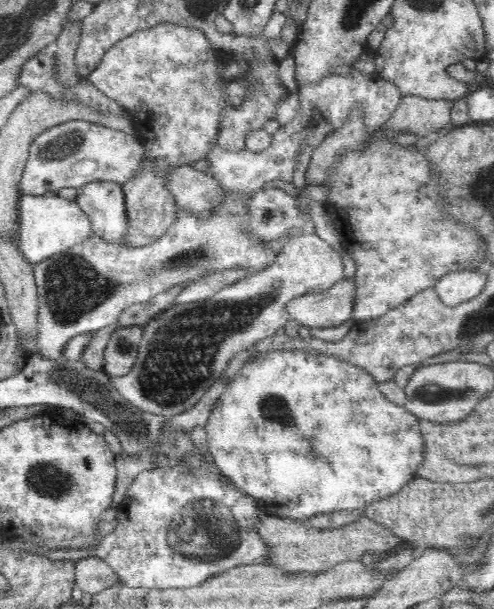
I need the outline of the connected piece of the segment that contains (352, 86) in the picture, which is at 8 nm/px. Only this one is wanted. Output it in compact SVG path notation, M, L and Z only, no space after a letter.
M354 70L350 76L336 74L326 75L318 83L310 83L298 88L300 98L300 111L293 121L281 128L273 135L272 143L268 149L262 152L226 151L219 145L214 145L206 154L208 162L206 173L218 180L223 189L223 204L218 204L213 209L213 216L200 220L194 212L177 205L174 223L166 230L166 233L155 243L145 247L123 247L116 243L106 243L96 234L91 235L86 242L73 246L70 250L54 254L40 263L34 264L34 275L38 294L38 350L41 357L49 360L63 359L63 349L66 343L76 335L91 333L97 329L108 327L117 323L119 315L128 307L144 305L150 302L158 293L170 291L176 285L189 283L198 278L224 271L224 269L240 269L243 267L248 275L258 273L275 262L277 254L266 247L264 242L252 239L248 234L248 221L250 212L246 208L246 199L264 187L269 186L273 180L283 180L292 183L294 173L294 157L301 151L301 146L311 146L313 151L332 133L338 131L342 125L346 125L350 111L356 107L365 110L365 130L370 133L383 127L392 117L394 111L400 105L400 98L404 96L392 82L382 79L377 72L372 76L364 76L358 70Z

